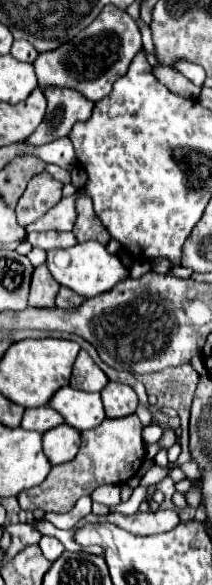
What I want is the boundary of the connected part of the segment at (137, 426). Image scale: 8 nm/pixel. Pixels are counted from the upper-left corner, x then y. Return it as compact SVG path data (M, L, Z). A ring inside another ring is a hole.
M133 413L123 419L105 419L97 429L83 431L81 449L73 461L53 465L51 473L41 485L19 493L21 509L29 511L43 509L51 513L65 513L75 507L77 499L81 499L83 495L91 495L93 489L97 489L99 485L127 483L131 477L137 475L137 471L145 461L145 441L141 437L141 429L143 425L139 417Z

